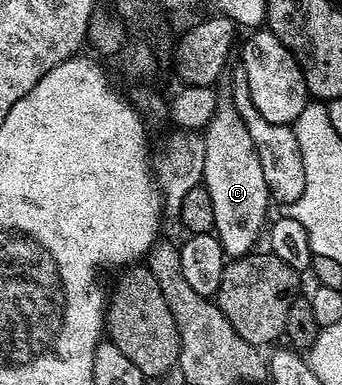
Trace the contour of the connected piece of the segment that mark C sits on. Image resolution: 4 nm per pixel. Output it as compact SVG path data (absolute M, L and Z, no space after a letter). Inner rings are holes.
M231 99L218 101L213 117L202 134L205 141L202 184L210 195L210 203L214 203L215 235L229 258L244 257L257 248L256 240L259 237L261 240L262 230L269 220L270 194L254 139L250 139L248 125Z

